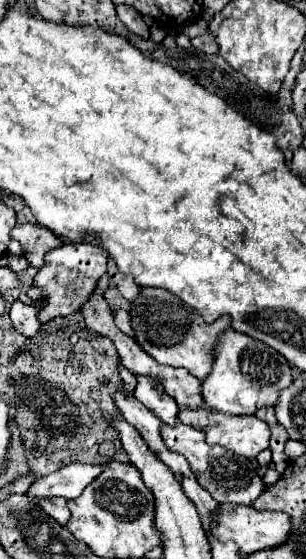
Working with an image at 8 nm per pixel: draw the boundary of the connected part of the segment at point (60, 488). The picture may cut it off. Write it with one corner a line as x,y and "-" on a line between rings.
68,464
62,470
40,478
30,486
28,494
36,500
46,496
76,498
96,476
100,476
100,472
104,472
104,468
104,464

